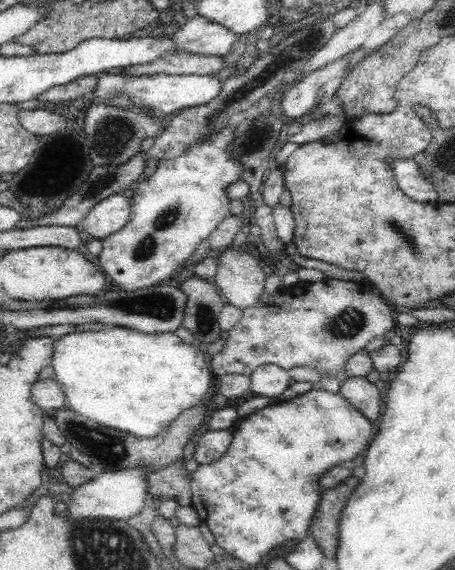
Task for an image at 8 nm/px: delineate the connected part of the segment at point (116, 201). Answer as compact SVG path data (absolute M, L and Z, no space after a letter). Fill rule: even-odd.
M121 194L100 200L80 222L79 231L87 238L102 239L125 226L130 215L130 200Z

